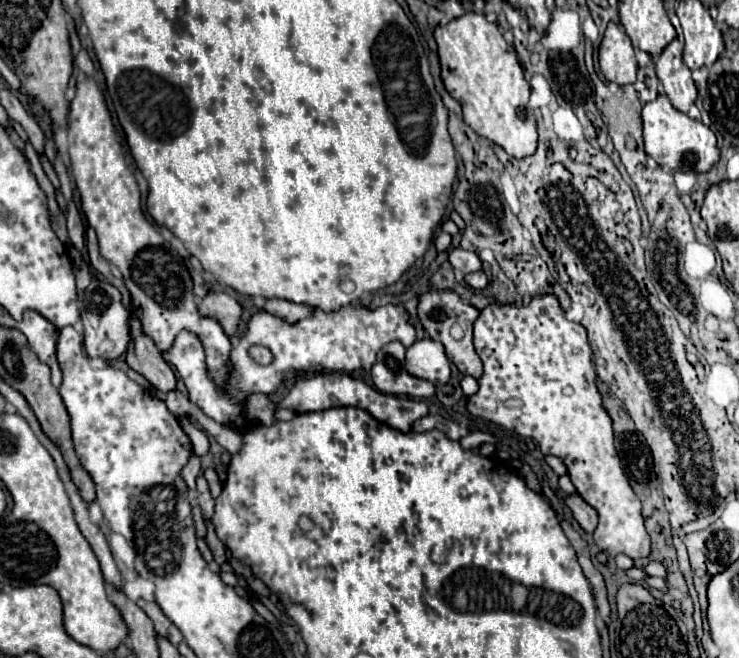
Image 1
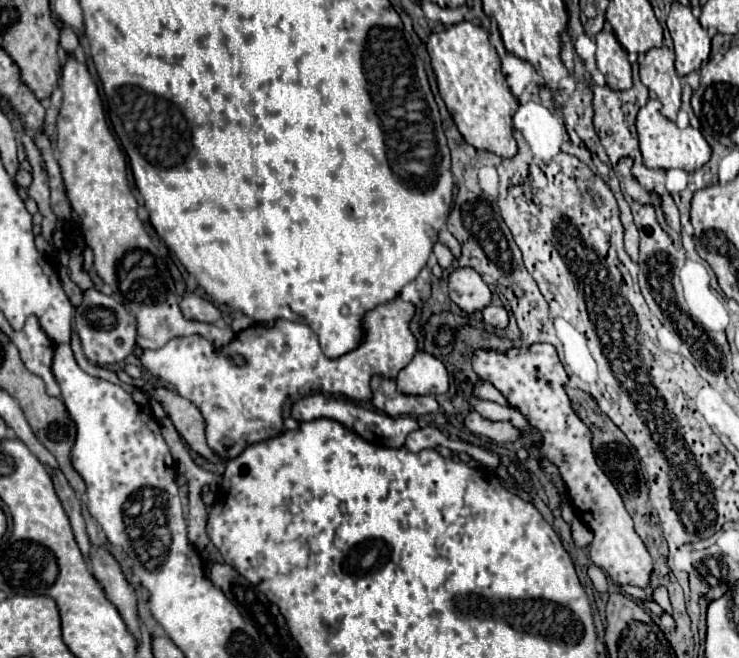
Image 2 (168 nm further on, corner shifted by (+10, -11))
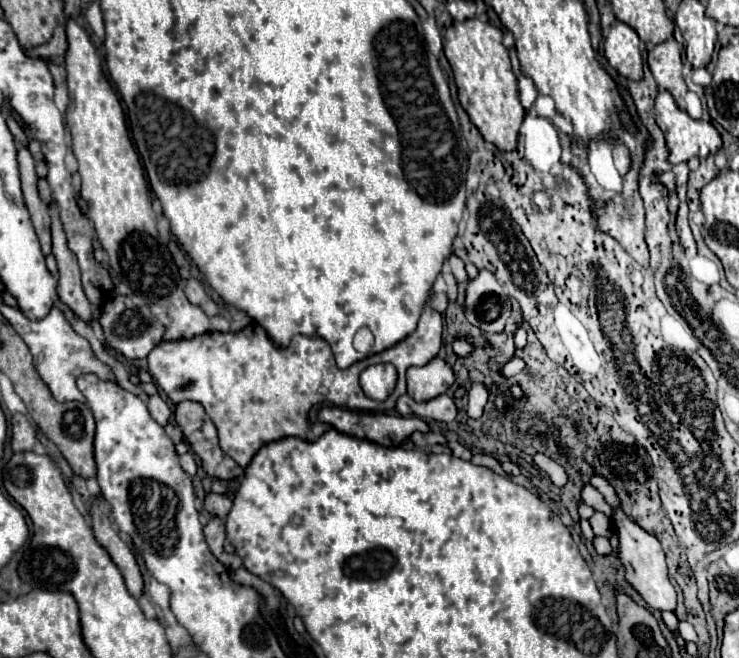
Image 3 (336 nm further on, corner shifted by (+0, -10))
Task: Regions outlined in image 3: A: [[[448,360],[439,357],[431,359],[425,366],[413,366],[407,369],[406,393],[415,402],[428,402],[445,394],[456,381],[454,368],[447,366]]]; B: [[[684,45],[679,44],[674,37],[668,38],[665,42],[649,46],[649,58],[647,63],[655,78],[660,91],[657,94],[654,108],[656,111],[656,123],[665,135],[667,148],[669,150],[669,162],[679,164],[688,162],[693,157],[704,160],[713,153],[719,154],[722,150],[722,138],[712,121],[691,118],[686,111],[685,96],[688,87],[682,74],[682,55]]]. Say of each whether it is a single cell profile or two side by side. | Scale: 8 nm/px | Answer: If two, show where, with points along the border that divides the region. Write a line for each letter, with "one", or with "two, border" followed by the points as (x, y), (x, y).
A: one
B: two, border (660, 89), (666, 89), (676, 104), (680, 108), (685, 109)

